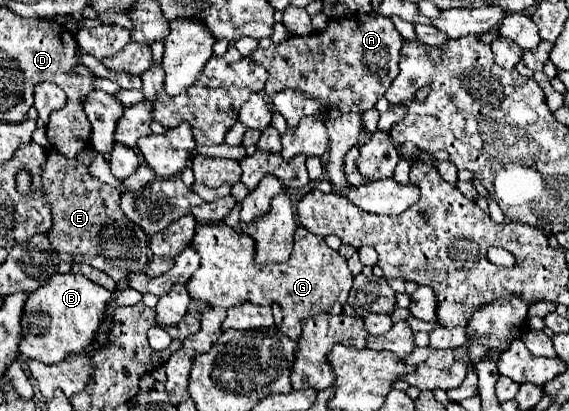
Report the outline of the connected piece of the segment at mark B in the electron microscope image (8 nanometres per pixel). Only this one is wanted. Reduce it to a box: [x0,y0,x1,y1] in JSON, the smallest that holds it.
[18,273,112,363]

